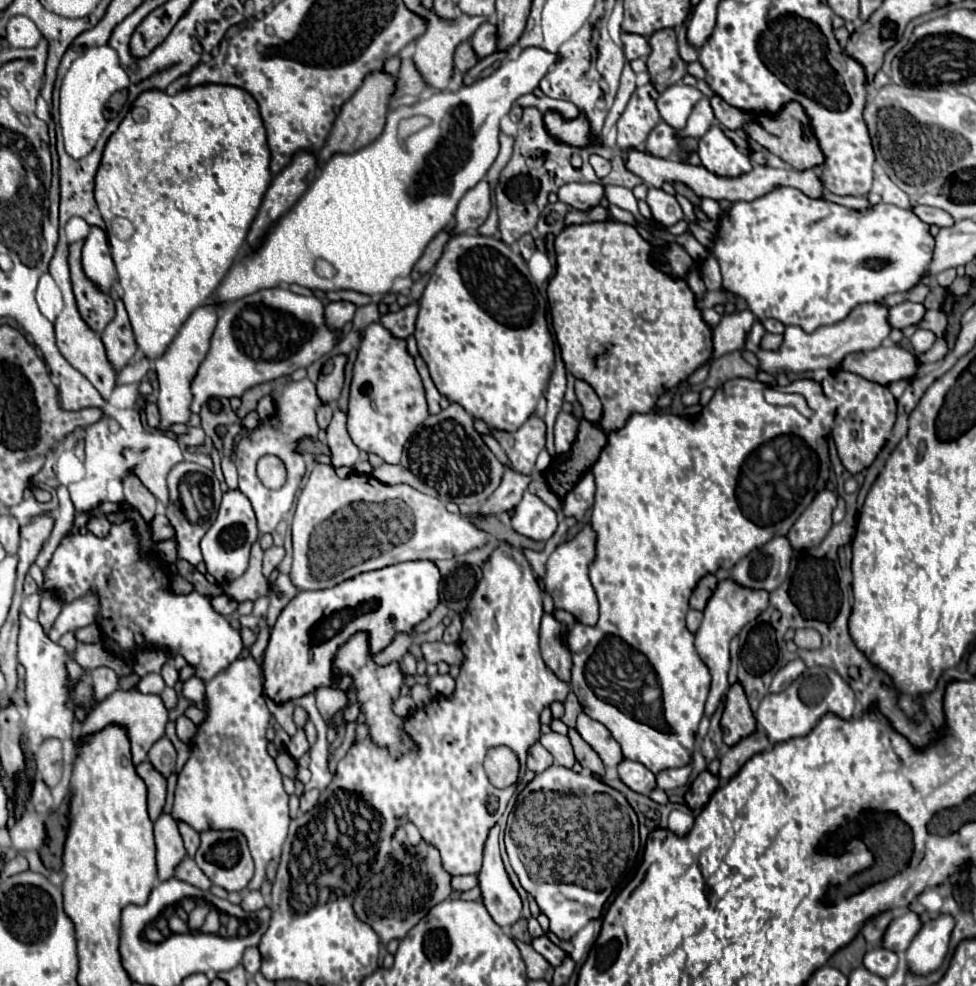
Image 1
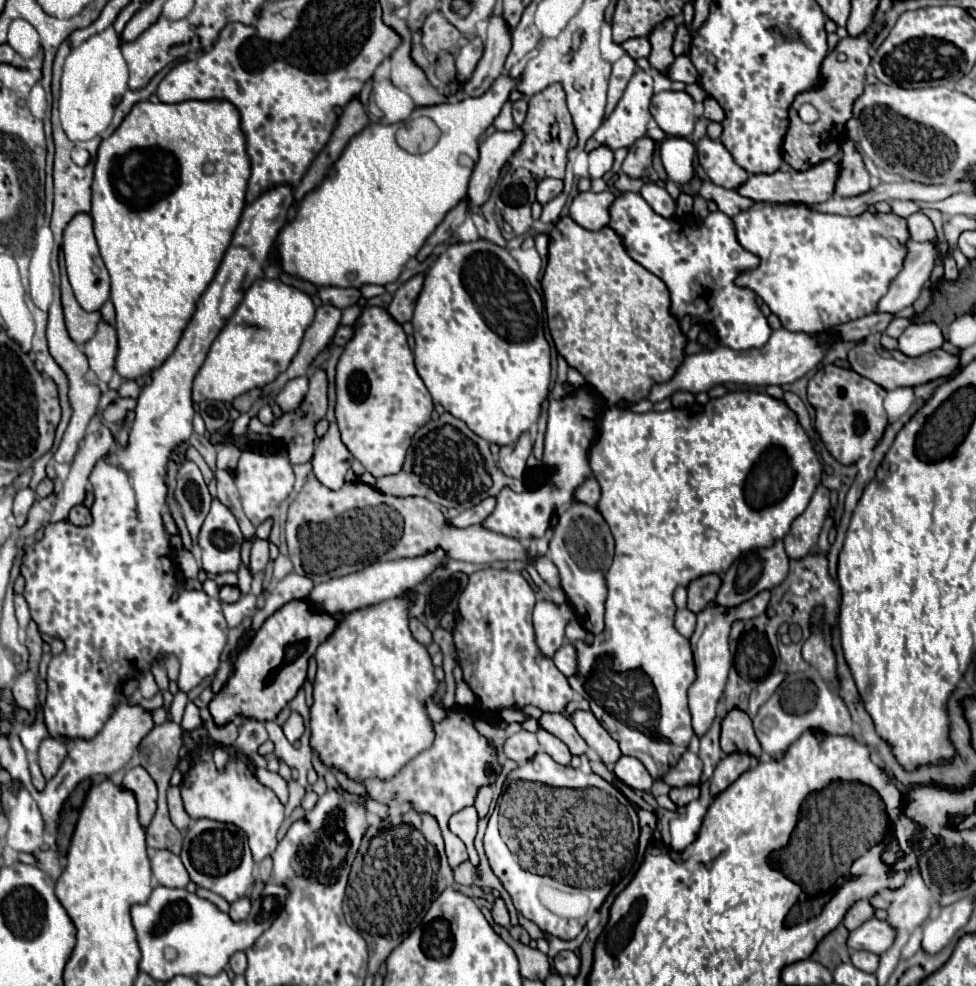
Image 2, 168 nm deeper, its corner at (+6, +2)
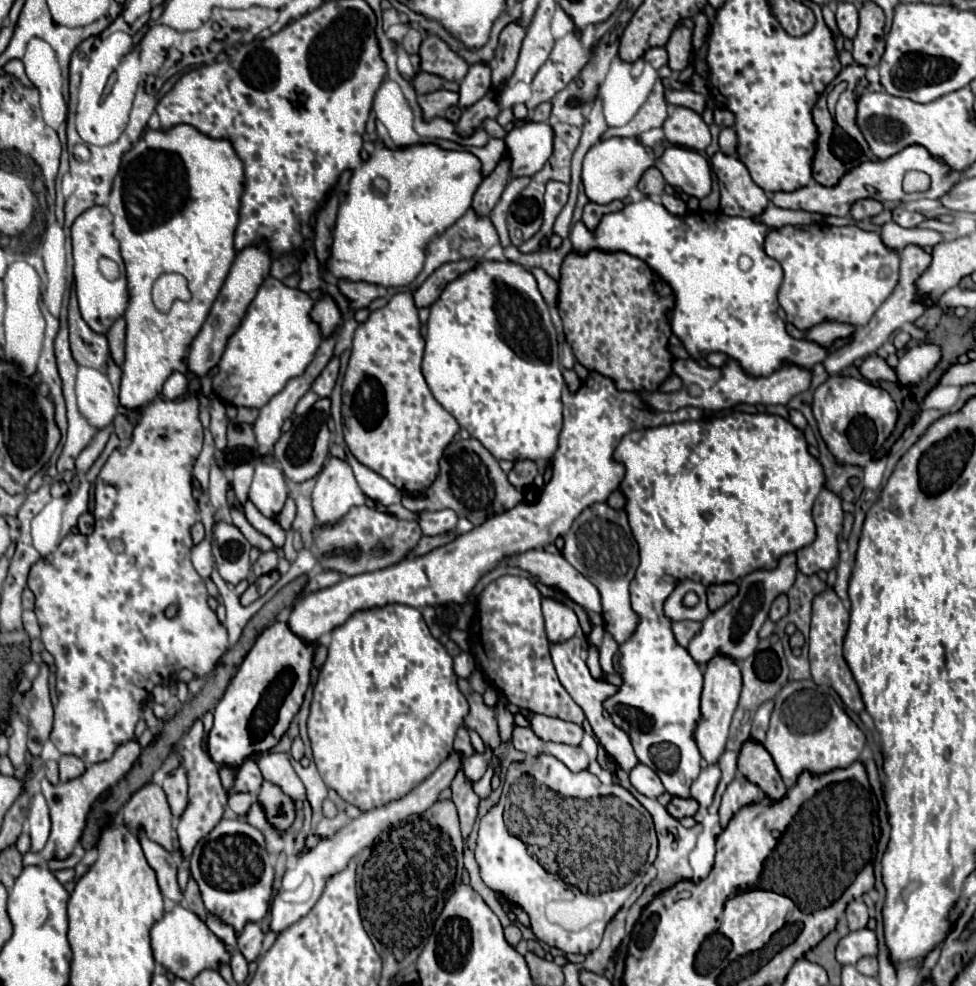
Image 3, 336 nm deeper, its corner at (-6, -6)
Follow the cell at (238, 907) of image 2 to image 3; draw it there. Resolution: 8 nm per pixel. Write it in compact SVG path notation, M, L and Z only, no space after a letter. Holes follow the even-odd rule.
M258 923L246 925L244 927L244 933L238 937L238 949L246 957L248 963L250 961L256 961L260 957L262 939L264 939L264 933L262 933L262 929L260 929Z

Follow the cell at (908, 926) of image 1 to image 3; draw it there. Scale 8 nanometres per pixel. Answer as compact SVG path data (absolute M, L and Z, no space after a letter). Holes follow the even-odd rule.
M872 929L850 931L836 945L836 961L840 965L854 965L860 957L876 955L876 953L878 953L878 941Z

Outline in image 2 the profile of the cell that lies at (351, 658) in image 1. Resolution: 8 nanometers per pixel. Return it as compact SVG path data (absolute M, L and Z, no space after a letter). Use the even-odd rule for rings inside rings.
M396 597L348 613L314 655L318 673L314 681L314 705L310 709L310 743L320 753L326 767L334 765L356 781L370 777L388 779L396 775L412 757L428 749L434 741L432 721L424 711L424 701L436 691L434 665L426 647L416 643L410 635L408 607L408 599Z

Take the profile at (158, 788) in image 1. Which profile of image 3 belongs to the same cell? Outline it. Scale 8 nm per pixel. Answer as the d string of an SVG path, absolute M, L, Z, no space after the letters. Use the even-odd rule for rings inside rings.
M156 783L144 785L124 805L124 825L128 829L142 831L148 839L174 853L174 825L172 811L164 797L164 789Z

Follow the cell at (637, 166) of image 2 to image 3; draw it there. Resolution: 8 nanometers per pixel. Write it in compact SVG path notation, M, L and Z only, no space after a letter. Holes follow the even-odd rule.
M648 169L648 173L644 173L644 177L640 179L640 185L638 189L644 193L644 195L662 195L664 193L664 177L658 169Z

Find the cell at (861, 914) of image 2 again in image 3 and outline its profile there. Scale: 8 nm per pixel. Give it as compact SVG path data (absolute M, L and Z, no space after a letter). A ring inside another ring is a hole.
M854 899L854 901L848 903L848 907L846 907L846 919L848 919L850 931L866 927L866 923L868 923L868 909L866 909L866 905L864 905L862 899Z

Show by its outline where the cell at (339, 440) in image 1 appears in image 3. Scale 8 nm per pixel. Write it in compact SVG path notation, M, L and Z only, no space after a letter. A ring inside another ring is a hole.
M330 457L324 469L318 473L316 487L312 491L316 525L322 529L332 527L352 507L360 507L364 503L366 503L366 497L358 487L348 461Z

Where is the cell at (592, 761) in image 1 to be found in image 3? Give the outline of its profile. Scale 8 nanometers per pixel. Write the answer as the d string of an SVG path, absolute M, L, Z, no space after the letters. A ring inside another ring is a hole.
M524 711L524 717L530 723L530 729L542 739L542 741L554 741L554 743L566 743L566 745L580 745L584 729L576 723L568 723L556 717L546 717L538 713Z

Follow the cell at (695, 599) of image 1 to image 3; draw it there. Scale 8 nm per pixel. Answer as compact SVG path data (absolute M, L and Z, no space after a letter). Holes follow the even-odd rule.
M724 583L724 585L710 585L708 587L708 607L710 611L718 609L720 605L728 603L738 593L736 583Z

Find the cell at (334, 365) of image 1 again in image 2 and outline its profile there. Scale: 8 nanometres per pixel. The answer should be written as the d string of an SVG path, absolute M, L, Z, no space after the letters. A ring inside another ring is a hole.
M316 369L314 375L310 377L310 389L300 405L300 409L296 413L290 413L290 415L282 415L276 423L272 425L262 425L256 417L250 419L248 423L248 429L254 431L254 433L270 433L272 437L276 439L282 439L288 447L288 457L292 463L306 463L306 461L312 461L312 455L314 455L314 425L316 421L320 421L324 415L326 415L326 409L328 409L328 381L326 381L326 371L324 369Z

